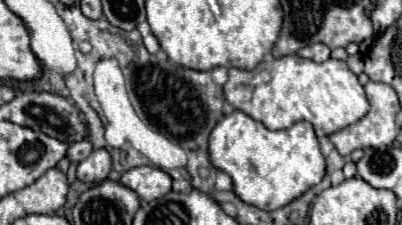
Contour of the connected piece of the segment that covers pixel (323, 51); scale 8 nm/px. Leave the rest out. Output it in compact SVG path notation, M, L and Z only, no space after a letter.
M310 44L306 48L302 48L302 52L298 52L302 58L314 60L314 62L324 62L330 58L330 48L326 44Z

